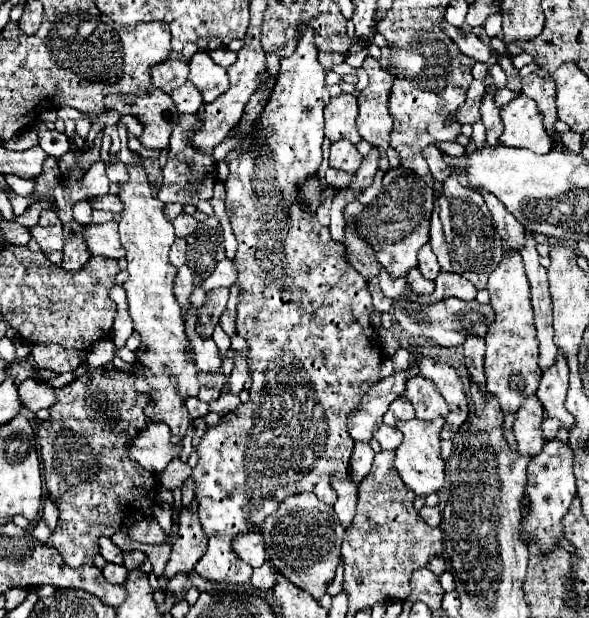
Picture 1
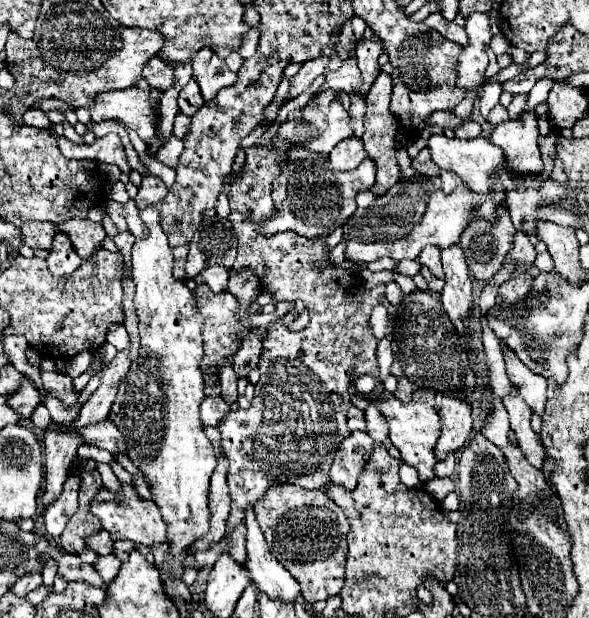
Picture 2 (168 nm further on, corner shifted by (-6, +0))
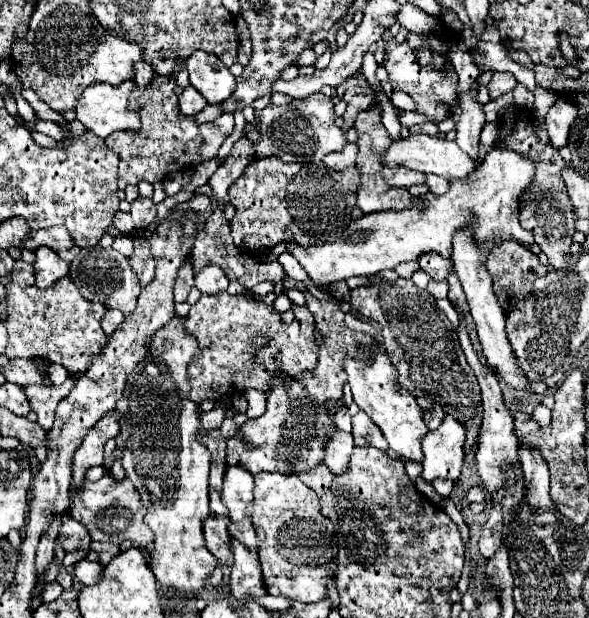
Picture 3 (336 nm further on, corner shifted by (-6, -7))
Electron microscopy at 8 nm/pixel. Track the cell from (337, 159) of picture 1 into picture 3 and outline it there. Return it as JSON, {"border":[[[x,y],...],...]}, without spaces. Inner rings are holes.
{"border":[[[347,143],[343,151],[331,153],[323,159],[323,163],[335,171],[345,171],[349,167],[355,167],[355,161],[357,161],[357,145],[355,143]]]}

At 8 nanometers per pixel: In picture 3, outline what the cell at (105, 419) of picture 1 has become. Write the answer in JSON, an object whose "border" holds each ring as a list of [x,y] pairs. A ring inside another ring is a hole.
{"border":[[[17,359],[11,361],[5,369],[1,369],[1,373],[15,385],[27,387],[27,385],[41,385],[41,387],[51,387],[53,383],[33,365],[33,361],[27,359]]]}

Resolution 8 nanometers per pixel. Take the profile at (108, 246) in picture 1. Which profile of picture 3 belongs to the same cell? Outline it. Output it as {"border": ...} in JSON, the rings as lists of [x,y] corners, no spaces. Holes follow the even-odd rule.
{"border":[[[63,225],[41,229],[41,231],[33,231],[31,239],[27,239],[27,243],[23,243],[23,247],[27,247],[27,249],[37,249],[41,245],[51,247],[53,251],[63,255],[65,261],[71,261],[81,253],[81,249],[75,245],[73,237],[69,235],[69,231]]]}

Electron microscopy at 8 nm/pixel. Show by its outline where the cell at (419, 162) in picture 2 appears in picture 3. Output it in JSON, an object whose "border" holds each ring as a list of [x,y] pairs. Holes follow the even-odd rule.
{"border":[[[385,167],[383,175],[387,179],[387,183],[395,185],[395,187],[411,187],[411,185],[419,185],[425,183],[425,175],[407,167]]]}

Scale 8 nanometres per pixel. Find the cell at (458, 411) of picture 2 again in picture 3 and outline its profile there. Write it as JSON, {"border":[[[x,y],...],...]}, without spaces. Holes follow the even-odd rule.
{"border":[[[445,415],[441,427],[429,431],[423,439],[423,479],[433,481],[441,477],[457,481],[463,467],[465,441],[467,435],[463,425],[451,415]]]}

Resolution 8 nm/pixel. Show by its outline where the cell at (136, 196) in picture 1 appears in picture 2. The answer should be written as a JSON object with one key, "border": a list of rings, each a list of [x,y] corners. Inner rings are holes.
{"border":[[[149,206],[141,210],[141,220],[149,228],[147,238],[137,238],[133,244],[133,260],[131,272],[133,282],[137,284],[135,306],[139,314],[139,336],[141,348],[139,356],[133,360],[125,380],[119,384],[117,398],[111,406],[109,420],[123,432],[127,444],[127,456],[131,462],[147,476],[151,486],[151,498],[159,506],[163,520],[167,524],[167,544],[169,554],[179,556],[199,540],[199,536],[207,534],[209,528],[209,478],[215,470],[215,450],[209,438],[203,432],[203,424],[199,420],[199,406],[205,398],[203,394],[203,372],[199,368],[199,360],[203,358],[203,336],[201,326],[197,324],[195,298],[193,292],[185,286],[185,282],[173,278],[173,250],[167,244],[167,236],[159,224],[159,210]]]}

